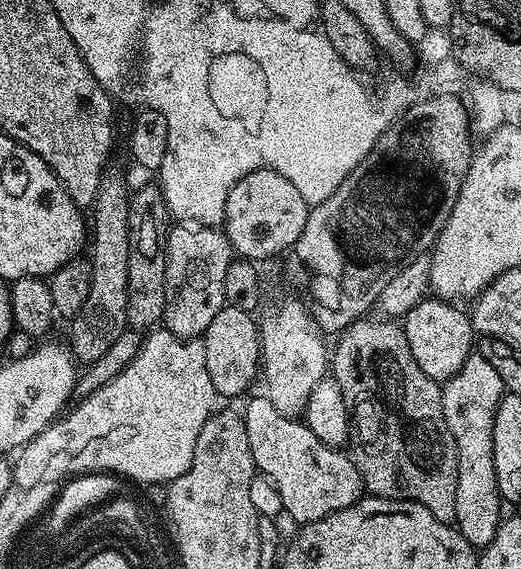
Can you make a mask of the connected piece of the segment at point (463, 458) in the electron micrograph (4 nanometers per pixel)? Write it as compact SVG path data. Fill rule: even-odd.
M478 352L469 354L462 368L442 386L442 412L458 448L458 508L455 527L474 548L483 548L494 540L502 525L502 499L498 476L494 472L494 420L505 396L502 376L494 372L490 360Z

